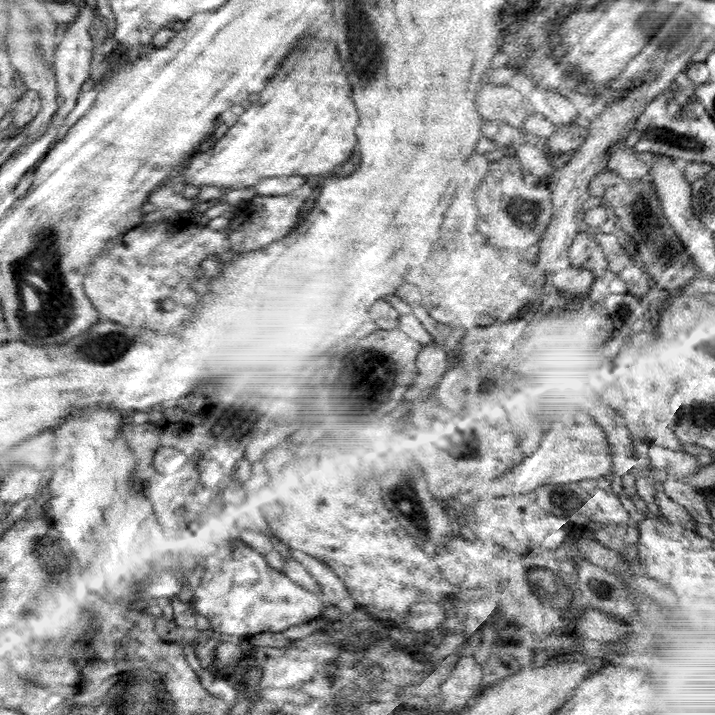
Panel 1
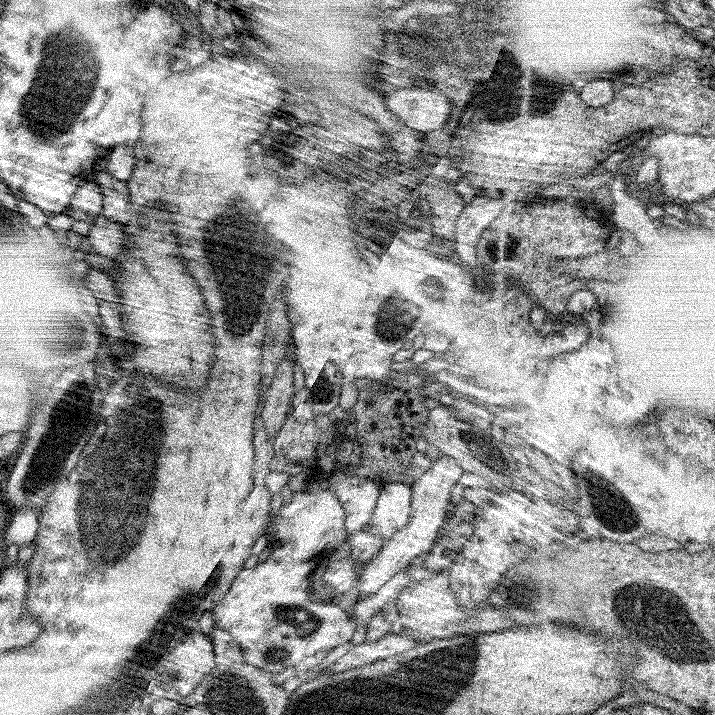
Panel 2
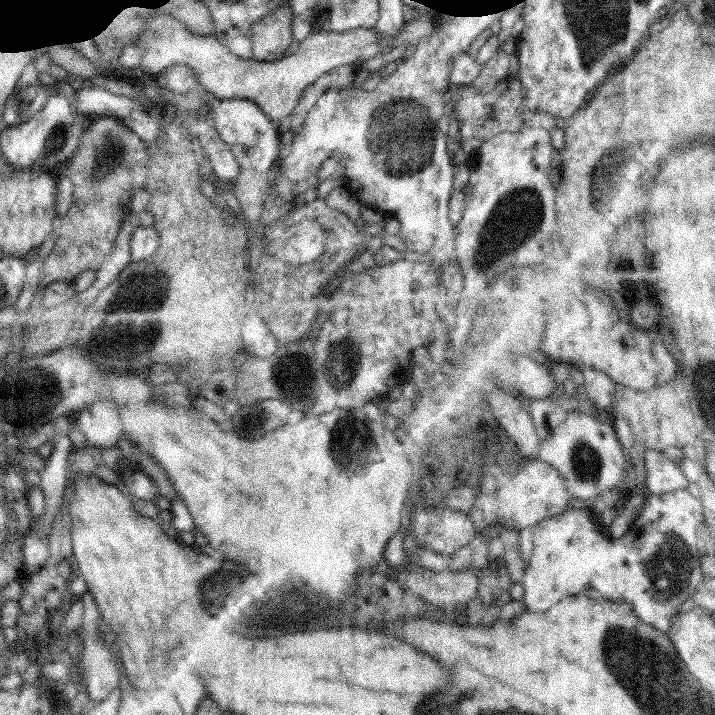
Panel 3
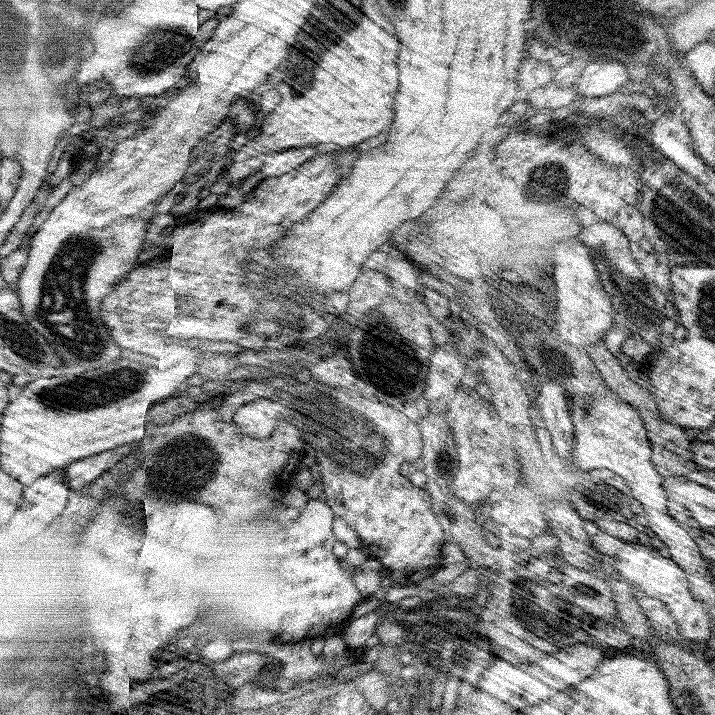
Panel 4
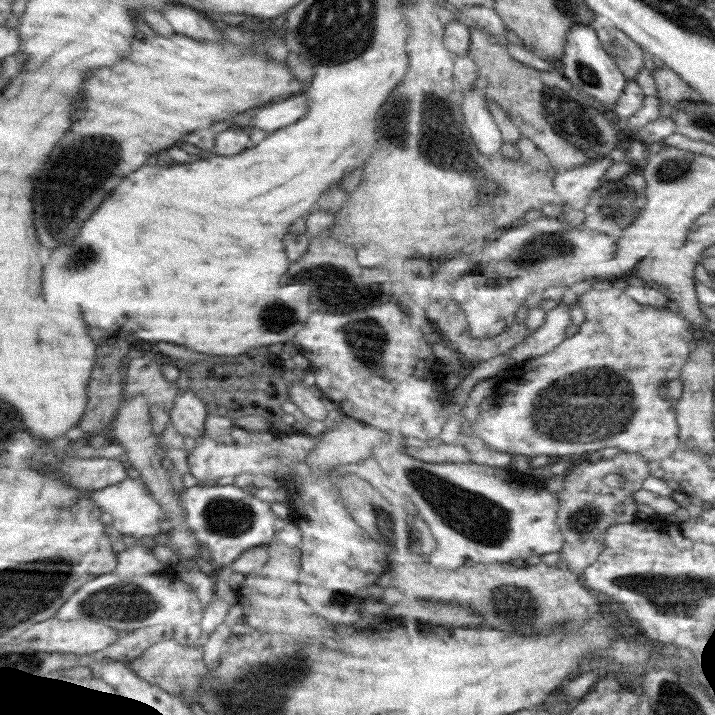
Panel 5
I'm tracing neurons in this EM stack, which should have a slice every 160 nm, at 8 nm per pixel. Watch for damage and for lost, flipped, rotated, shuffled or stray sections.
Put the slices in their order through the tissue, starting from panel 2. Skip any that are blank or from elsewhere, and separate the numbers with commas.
2, 3, 5, 1, 4

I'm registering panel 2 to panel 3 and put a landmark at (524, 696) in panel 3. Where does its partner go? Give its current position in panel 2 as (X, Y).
(159, 526)

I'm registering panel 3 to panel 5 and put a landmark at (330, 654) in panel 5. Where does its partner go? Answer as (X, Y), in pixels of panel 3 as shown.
(700, 358)

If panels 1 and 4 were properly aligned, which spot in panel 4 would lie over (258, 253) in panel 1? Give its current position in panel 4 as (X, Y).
(272, 228)

